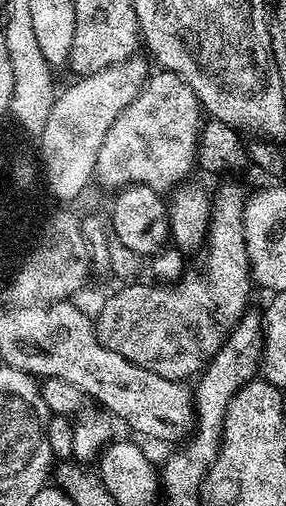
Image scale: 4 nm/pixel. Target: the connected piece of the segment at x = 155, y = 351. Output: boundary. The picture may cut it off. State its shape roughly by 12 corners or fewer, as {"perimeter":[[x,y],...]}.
{"perimeter":[[247,192],[212,193],[201,268],[126,283],[95,316],[107,350],[182,382],[255,289]]}

